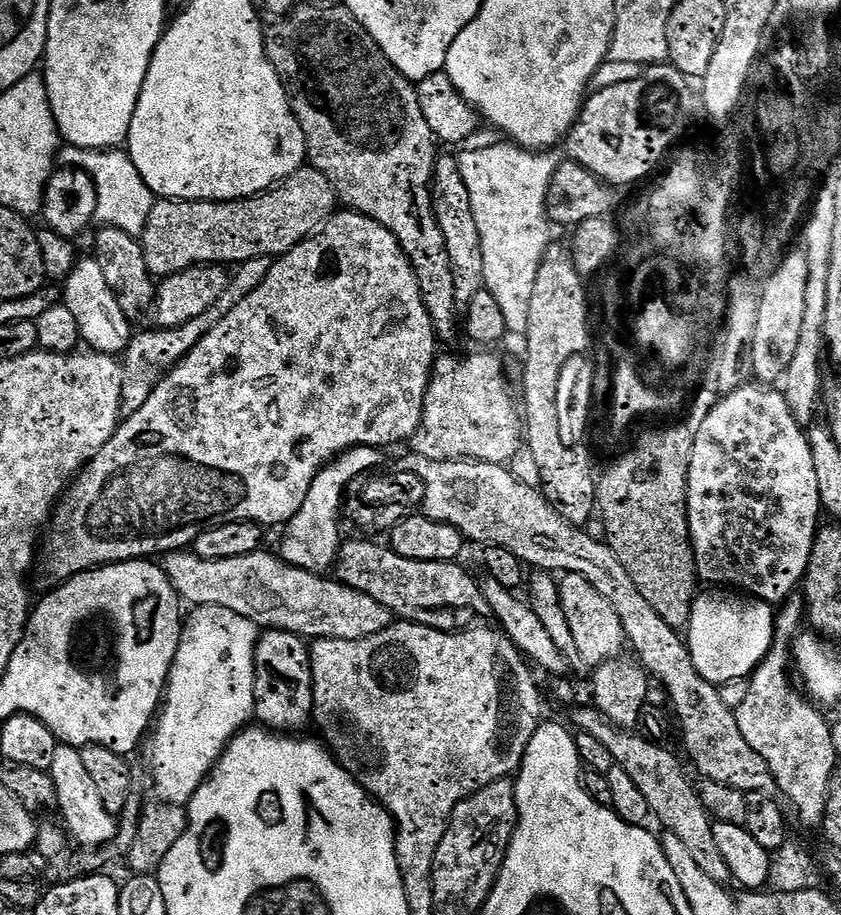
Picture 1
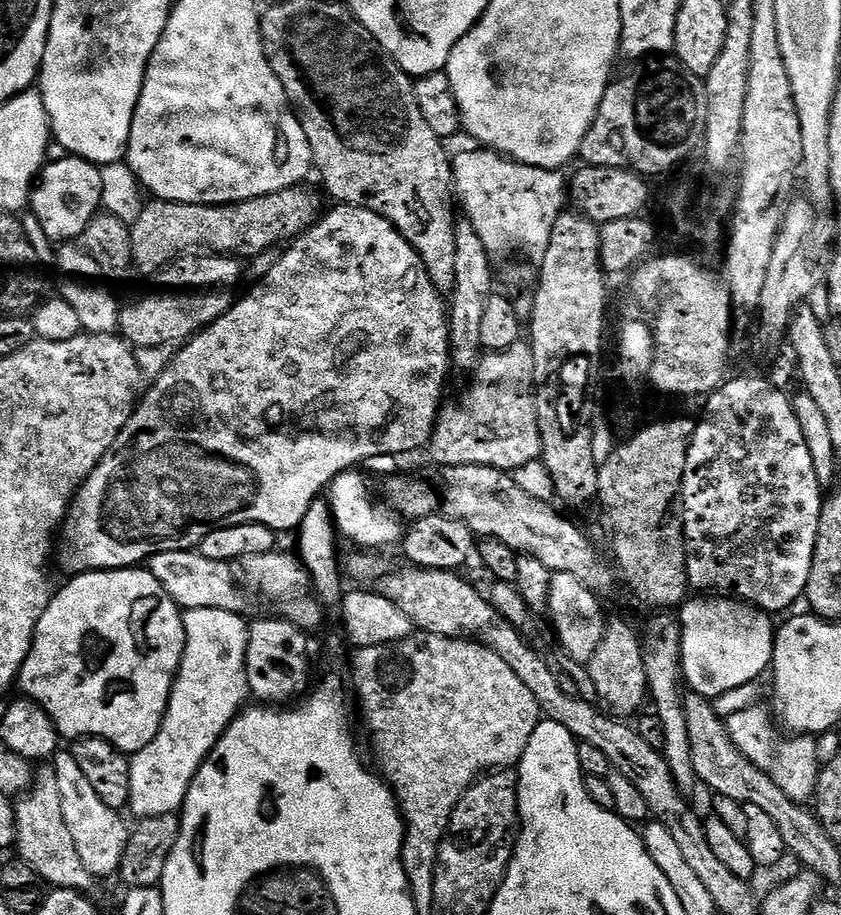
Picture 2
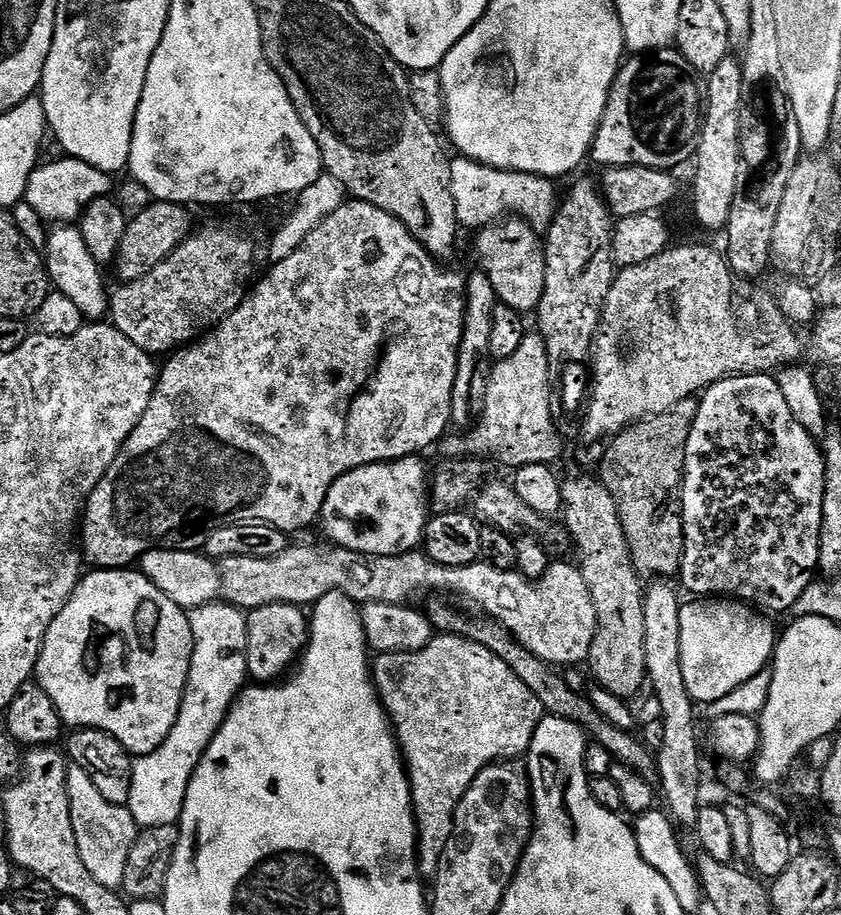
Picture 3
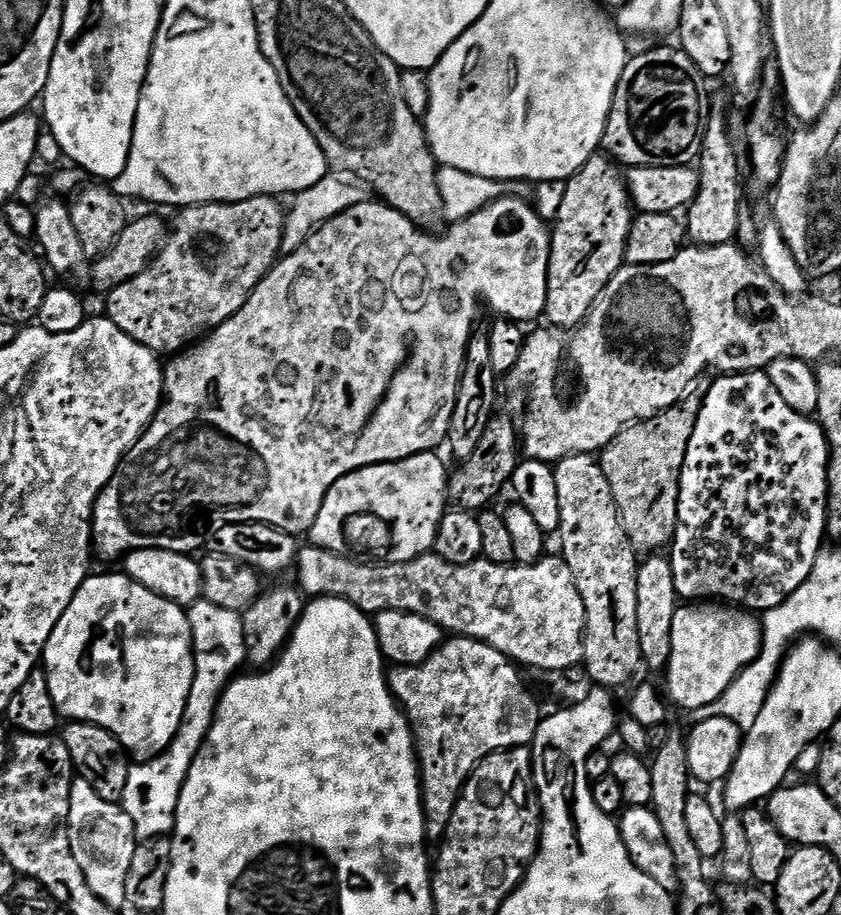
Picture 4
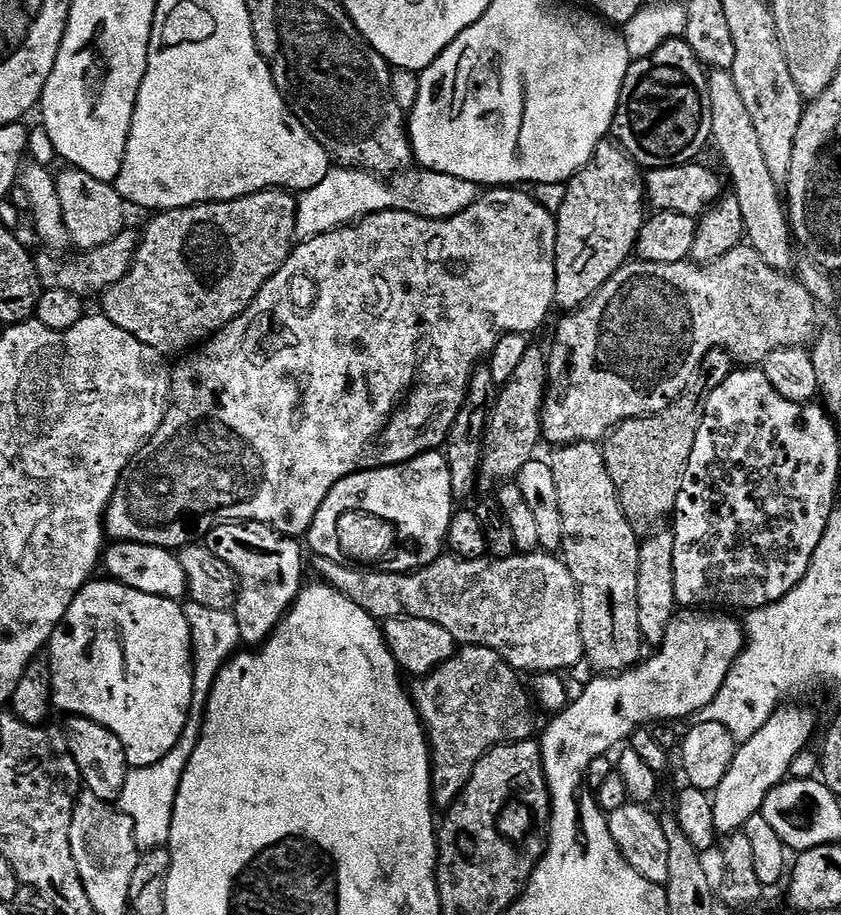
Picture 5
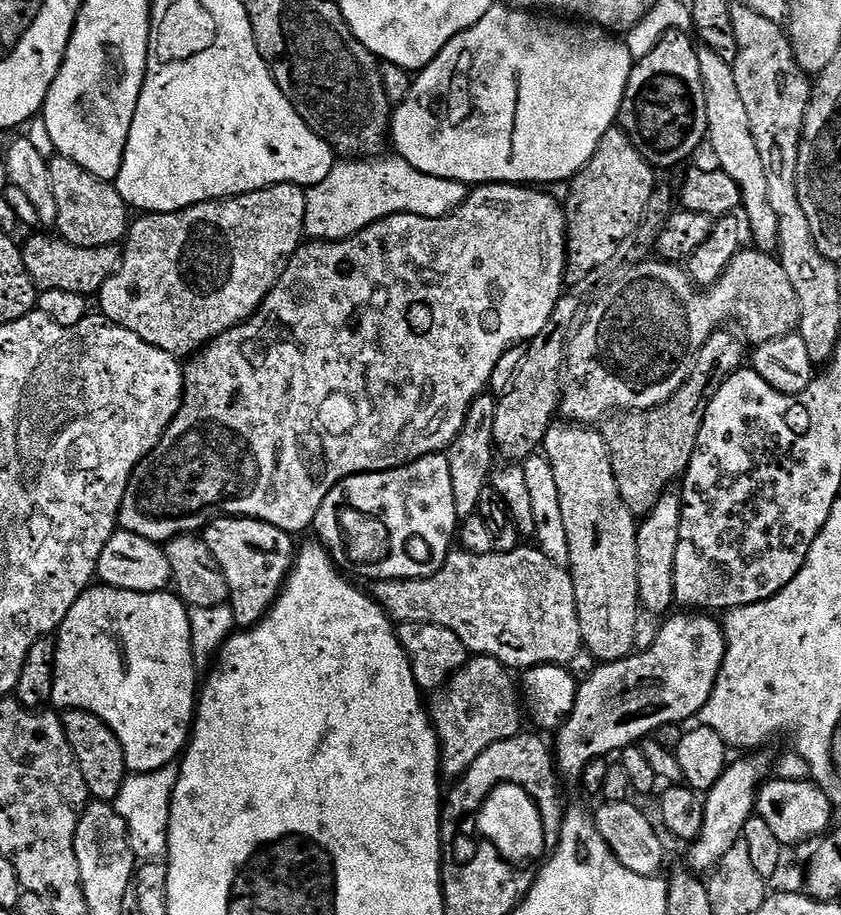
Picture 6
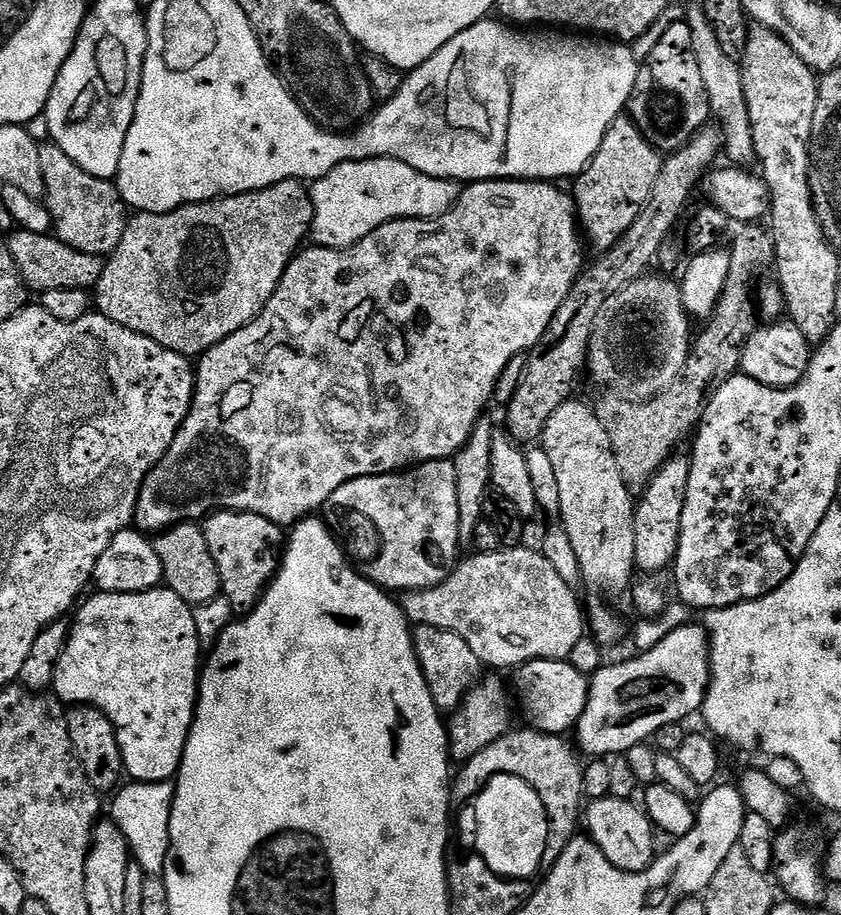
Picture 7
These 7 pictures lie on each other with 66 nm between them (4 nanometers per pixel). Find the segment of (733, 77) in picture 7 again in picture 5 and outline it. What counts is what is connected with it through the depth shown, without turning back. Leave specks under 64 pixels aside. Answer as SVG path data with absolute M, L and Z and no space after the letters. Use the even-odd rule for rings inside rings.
M717 68L708 72L708 97L712 111L711 143L714 148L716 144L724 159L724 168L732 179L731 195L742 210L746 243L749 248L762 254L762 262L766 262L766 266L791 273L797 263L797 249L794 247L786 204L782 199L782 188L770 174L770 166L766 166L766 154L762 154L762 145L758 143L758 130L754 130L754 121L742 103L742 94L738 94L738 85L734 83L729 69Z

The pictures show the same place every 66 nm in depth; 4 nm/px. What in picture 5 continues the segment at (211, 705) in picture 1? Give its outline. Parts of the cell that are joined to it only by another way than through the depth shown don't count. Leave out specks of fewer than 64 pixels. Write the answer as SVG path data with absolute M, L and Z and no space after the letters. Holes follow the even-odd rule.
M191 602L185 603L183 610L192 631L192 709L188 715L186 730L182 738L178 738L178 746L174 746L174 750L170 750L166 758L154 762L154 766L142 766L129 771L126 786L122 786L122 794L118 801L120 811L125 812L134 822L134 838L141 850L163 848L168 843L170 826L174 818L174 802L178 798L178 786L200 741L200 729L204 726L204 709L208 706L208 695L211 694L214 682L224 665L241 647L235 611L209 610L206 606L198 606Z

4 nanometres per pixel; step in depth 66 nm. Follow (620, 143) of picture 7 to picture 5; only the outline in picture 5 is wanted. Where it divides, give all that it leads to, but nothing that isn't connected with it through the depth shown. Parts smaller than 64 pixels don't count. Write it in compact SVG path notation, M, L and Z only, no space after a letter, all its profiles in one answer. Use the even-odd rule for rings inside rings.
M605 138L603 142L597 146L594 150L594 154L590 158L590 162L586 162L584 168L580 168L572 176L571 180L567 181L566 187L563 189L564 201L560 204L560 209L555 209L554 215L556 217L556 302L555 307L568 308L564 310L579 310L588 303L589 300L595 296L596 292L604 285L608 279L613 276L619 268L624 267L625 264L629 263L630 257L636 251L636 239L638 234L642 230L646 219L646 193L644 191L644 182L646 176L642 171L639 164L636 161L631 160L628 157L628 153L620 147L619 144L613 142L611 139Z

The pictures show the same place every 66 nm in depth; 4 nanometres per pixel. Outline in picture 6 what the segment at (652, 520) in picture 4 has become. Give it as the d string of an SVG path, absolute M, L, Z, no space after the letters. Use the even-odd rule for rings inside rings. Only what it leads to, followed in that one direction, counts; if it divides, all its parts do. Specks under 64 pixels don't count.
M717 330L698 350L694 367L685 375L680 389L667 402L656 408L647 408L641 412L620 412L603 421L602 431L608 450L612 453L612 473L618 482L618 490L622 494L622 502L632 512L633 516L643 518L656 504L657 498L673 487L672 483L679 481L690 466L690 458L694 458L694 446L698 446L698 430L702 430L702 422L706 418L708 401L714 398L726 381L746 364L746 340L743 335L732 330Z

